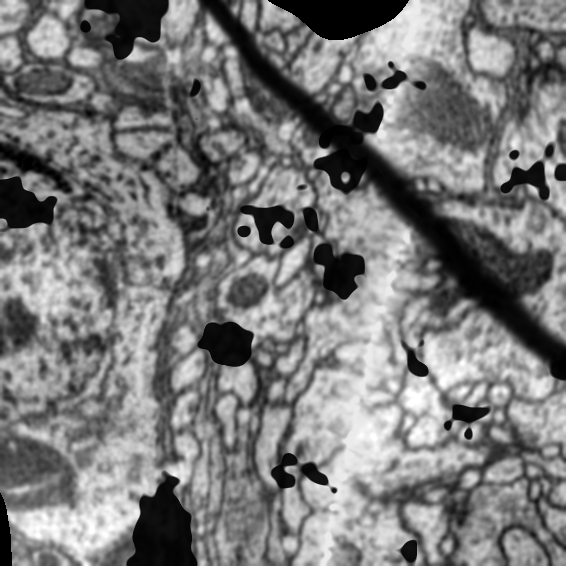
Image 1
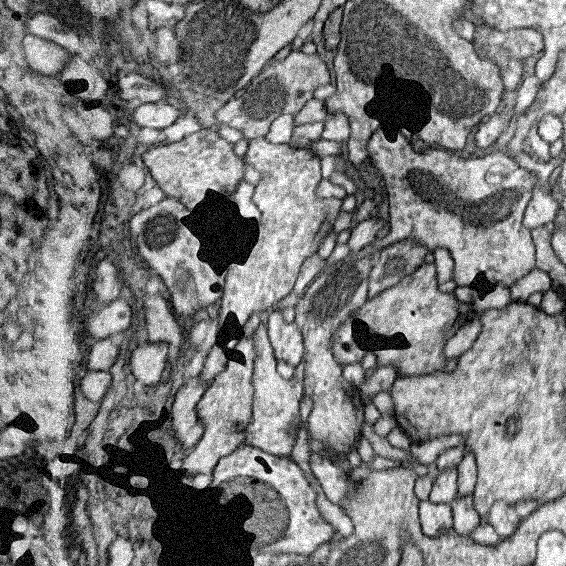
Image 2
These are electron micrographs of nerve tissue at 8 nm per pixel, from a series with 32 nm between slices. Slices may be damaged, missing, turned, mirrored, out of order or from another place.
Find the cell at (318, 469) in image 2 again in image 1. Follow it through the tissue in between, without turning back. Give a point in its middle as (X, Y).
(427, 519)

